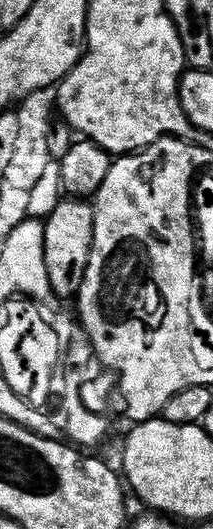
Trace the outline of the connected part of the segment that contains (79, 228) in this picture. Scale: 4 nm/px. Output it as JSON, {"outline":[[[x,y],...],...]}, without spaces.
{"outline":[[[62,200],[58,207],[44,219],[46,238],[46,264],[48,279],[51,282],[54,299],[76,299],[83,288],[83,276],[87,276],[87,264],[91,264],[91,248],[95,240],[95,212],[92,205],[85,200]]]}

